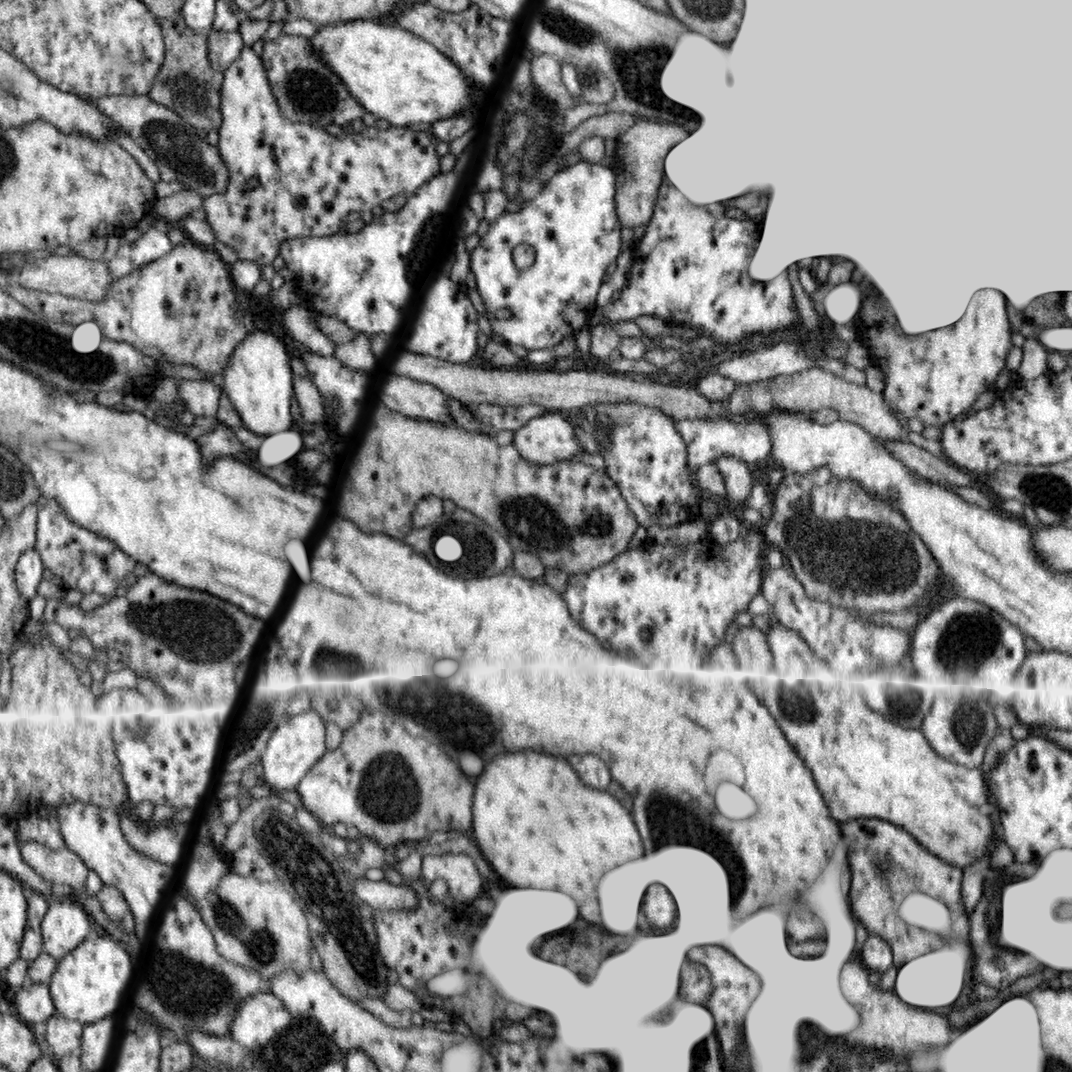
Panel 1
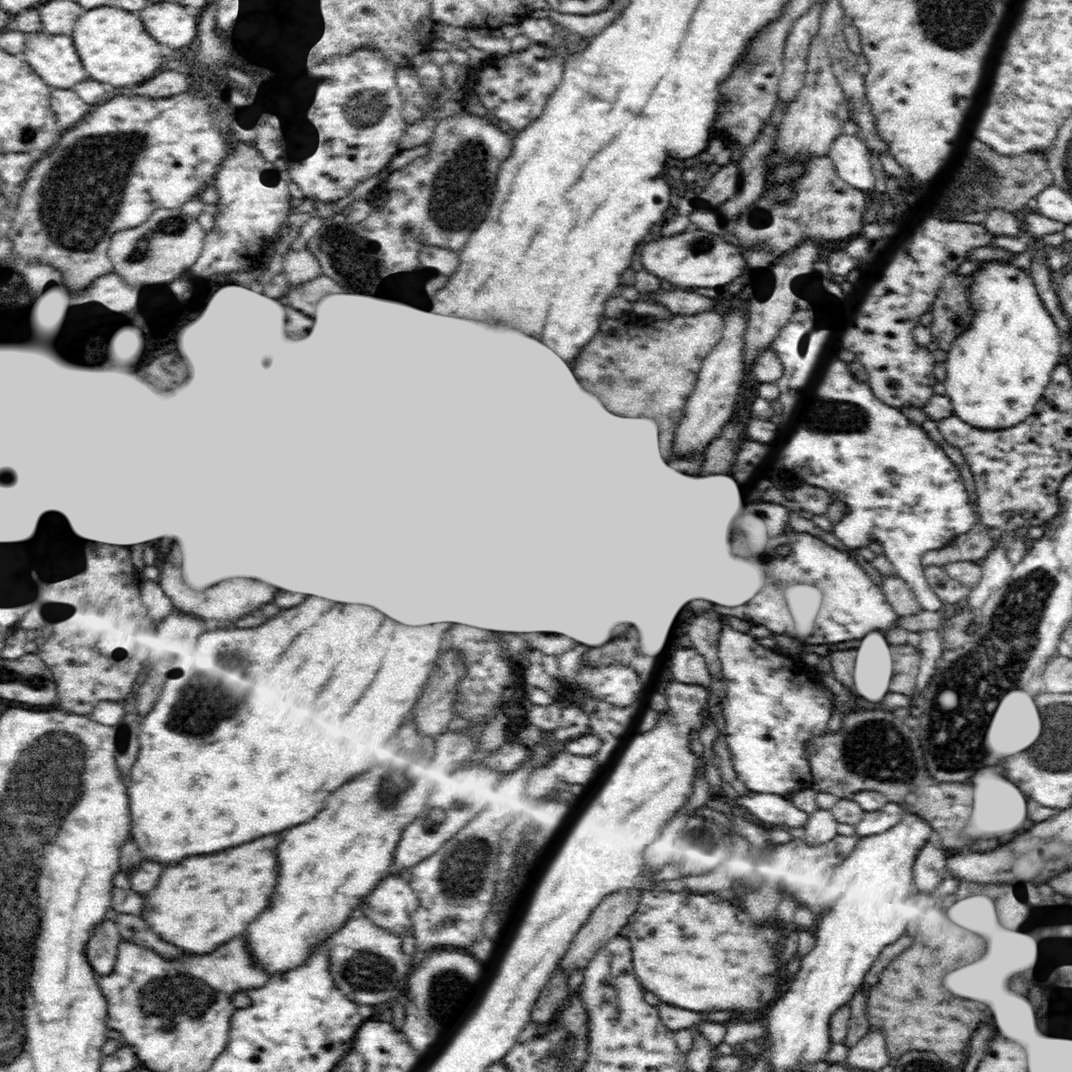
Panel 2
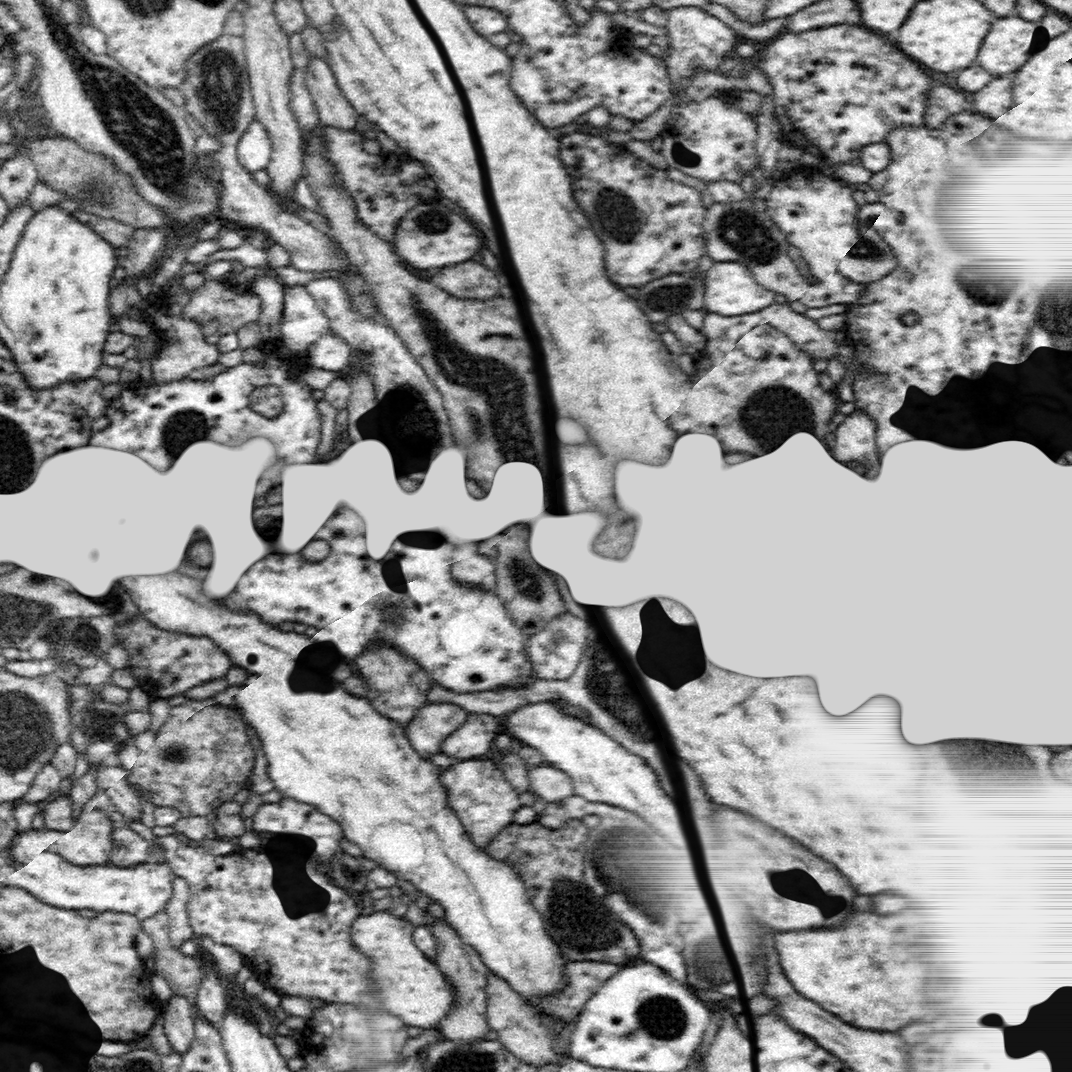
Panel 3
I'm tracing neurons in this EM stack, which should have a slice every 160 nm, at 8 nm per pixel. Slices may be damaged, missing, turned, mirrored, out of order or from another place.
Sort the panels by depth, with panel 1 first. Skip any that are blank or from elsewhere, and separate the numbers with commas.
1, 2, 3

